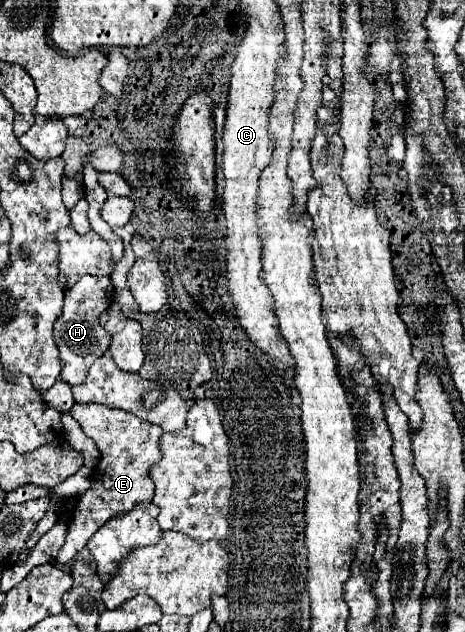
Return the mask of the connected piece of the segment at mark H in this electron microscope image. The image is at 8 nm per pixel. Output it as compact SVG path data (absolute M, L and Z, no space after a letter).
M83 276L71 290L65 292L65 306L63 314L55 322L55 340L59 348L59 360L61 360L61 378L63 382L75 386L81 384L87 378L87 372L91 364L103 356L109 350L111 334L99 326L99 314L107 310L107 306L115 300L115 288L111 284L111 278L99 278L99 276Z

